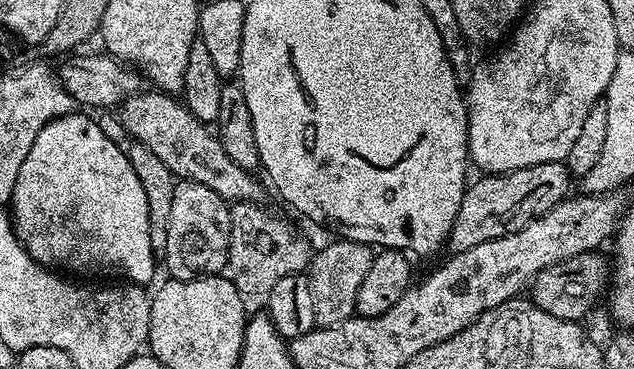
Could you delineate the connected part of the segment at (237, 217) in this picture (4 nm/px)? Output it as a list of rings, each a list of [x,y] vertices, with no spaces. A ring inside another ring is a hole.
[[[235,201],[230,205],[230,234],[225,272],[230,282],[247,298],[269,295],[280,279],[307,272],[312,248],[310,241],[290,221],[277,221],[253,201]]]

